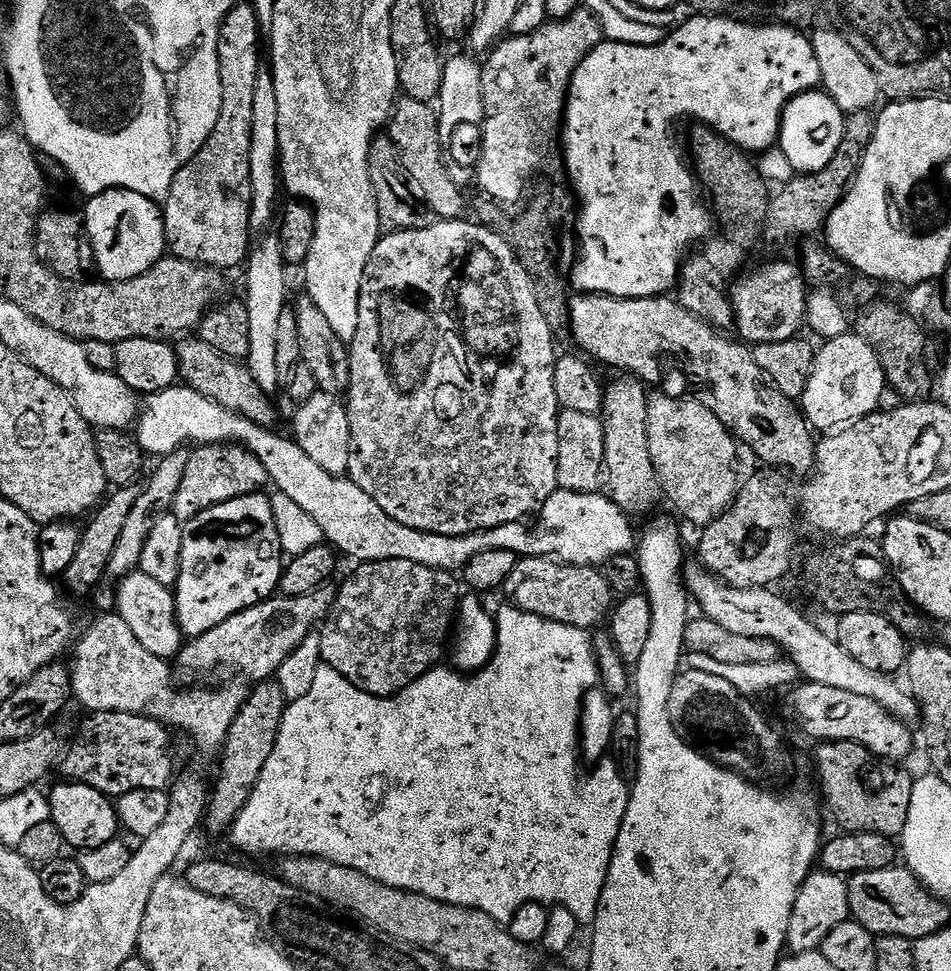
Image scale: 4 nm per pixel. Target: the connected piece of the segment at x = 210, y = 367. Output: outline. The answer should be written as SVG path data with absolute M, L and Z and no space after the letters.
M184 338L175 345L176 357L180 363L180 380L198 394L218 402L235 416L246 418L262 428L271 429L276 420L276 408L272 405L273 397L264 392L250 374L247 363L231 360L218 350L214 350L205 340L199 338Z

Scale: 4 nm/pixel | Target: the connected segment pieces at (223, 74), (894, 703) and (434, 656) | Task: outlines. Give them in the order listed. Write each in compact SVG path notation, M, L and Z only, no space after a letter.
M238 2L226 14L218 34L218 74L222 78L222 110L218 122L206 138L202 150L174 174L166 199L162 204L164 213L164 242L167 251L177 260L202 264L206 268L225 270L245 263L250 256L248 236L252 232L252 191L250 190L250 138L254 126L254 90L258 90L260 60L260 35L262 29L258 14L251 3Z
M689 571L686 587L691 599L700 603L707 619L718 622L730 634L746 634L746 638L772 640L786 653L787 659L798 666L801 677L809 684L834 686L834 690L850 690L850 694L862 694L862 698L874 698L894 718L903 724L915 725L920 720L920 705L916 697L903 683L892 676L883 676L874 670L866 670L862 662L850 658L846 650L836 641L835 635L823 632L812 620L807 620L788 600L768 588L733 588L723 580L716 579L711 572Z
M374 560L361 563L357 568L360 569L344 585L339 585L334 605L336 632L320 632L320 659L366 694L381 698L397 696L437 667L443 656L445 659L460 607L462 588L453 573L418 566L418 562Z

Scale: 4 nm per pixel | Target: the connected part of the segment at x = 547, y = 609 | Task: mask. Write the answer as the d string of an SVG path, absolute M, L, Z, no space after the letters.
M526 556L515 563L511 565L508 579L502 585L502 592L523 612L585 630L595 629L595 624L603 616L605 619L609 615L614 604L614 593L599 567L583 568L546 556Z

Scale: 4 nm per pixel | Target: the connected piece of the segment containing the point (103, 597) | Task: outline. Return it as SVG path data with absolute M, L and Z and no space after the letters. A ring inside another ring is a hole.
M183 447L161 457L157 461L158 466L155 468L147 486L141 489L138 501L134 502L134 507L130 510L128 521L125 521L121 537L118 538L114 553L111 554L105 581L93 593L92 599L94 598L94 604L98 608L96 610L99 613L108 614L115 609L115 583L139 567L143 547L151 531L154 530L155 523L158 522L160 515L167 515L171 511L173 498L177 496L178 487L182 484L182 477L186 472L186 466L189 465L190 456L191 451L187 447Z

